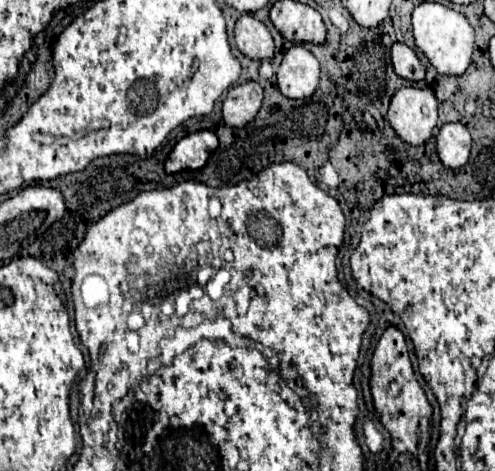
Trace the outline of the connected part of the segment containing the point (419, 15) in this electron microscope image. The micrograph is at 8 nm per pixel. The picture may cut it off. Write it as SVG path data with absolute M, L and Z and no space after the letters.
M422 2L412 12L412 34L416 46L424 52L424 56L440 74L460 76L470 66L474 48L474 28L460 12L438 2Z

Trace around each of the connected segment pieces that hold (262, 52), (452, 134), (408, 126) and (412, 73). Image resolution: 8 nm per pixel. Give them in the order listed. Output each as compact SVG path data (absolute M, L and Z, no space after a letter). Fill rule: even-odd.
M242 14L234 28L234 38L238 50L254 60L272 58L274 56L274 40L270 30L256 20L252 14Z
M460 122L444 124L436 136L438 158L448 168L460 168L468 162L470 144L472 144L472 136Z
M404 86L396 90L390 100L388 120L404 142L420 146L434 136L438 120L436 108L434 92L418 86Z
M394 42L390 48L390 58L392 58L392 68L398 76L412 80L412 82L424 80L424 66L420 64L414 50L408 48L406 44Z

